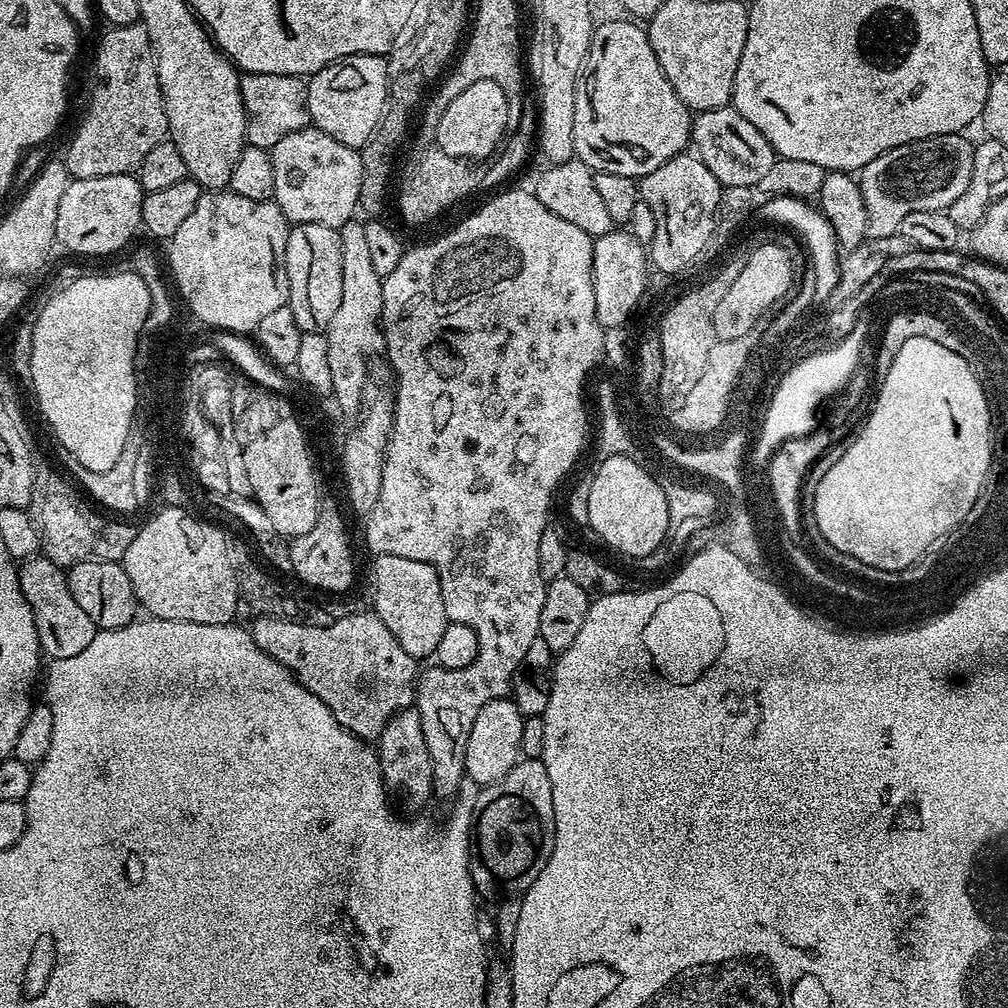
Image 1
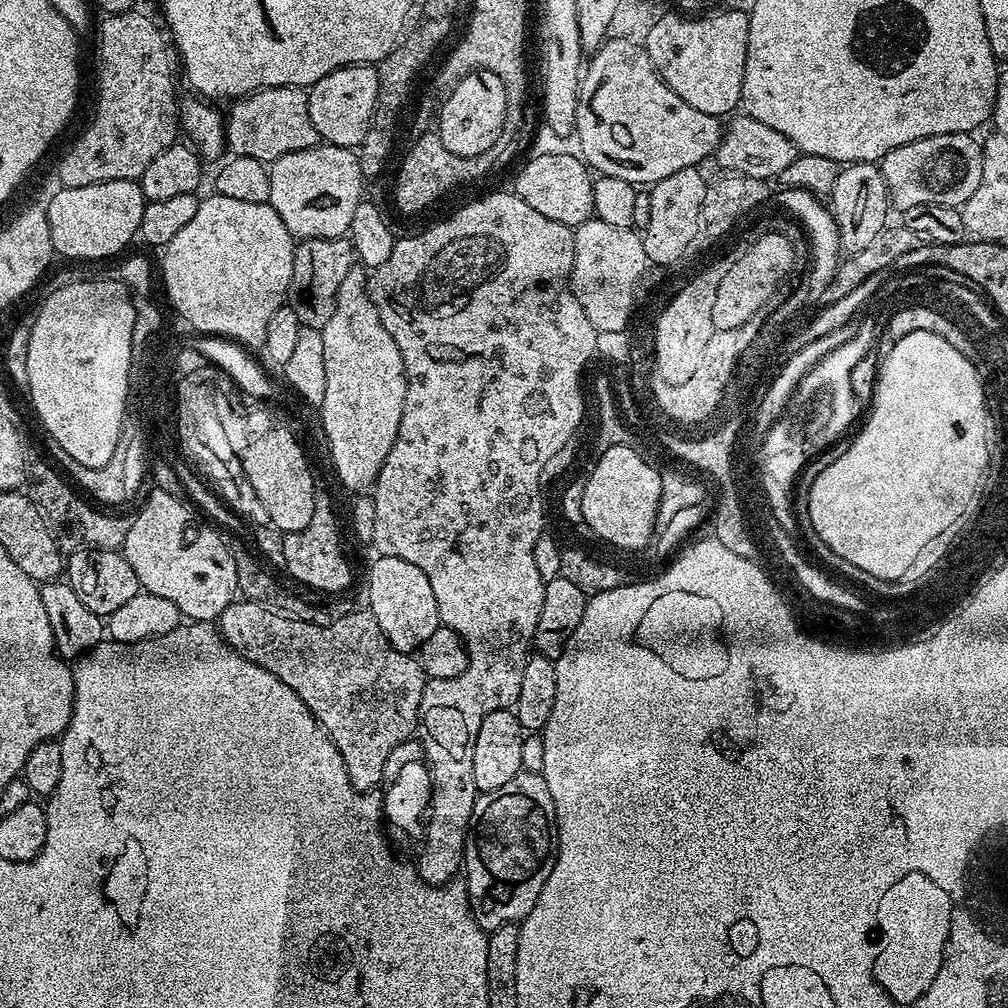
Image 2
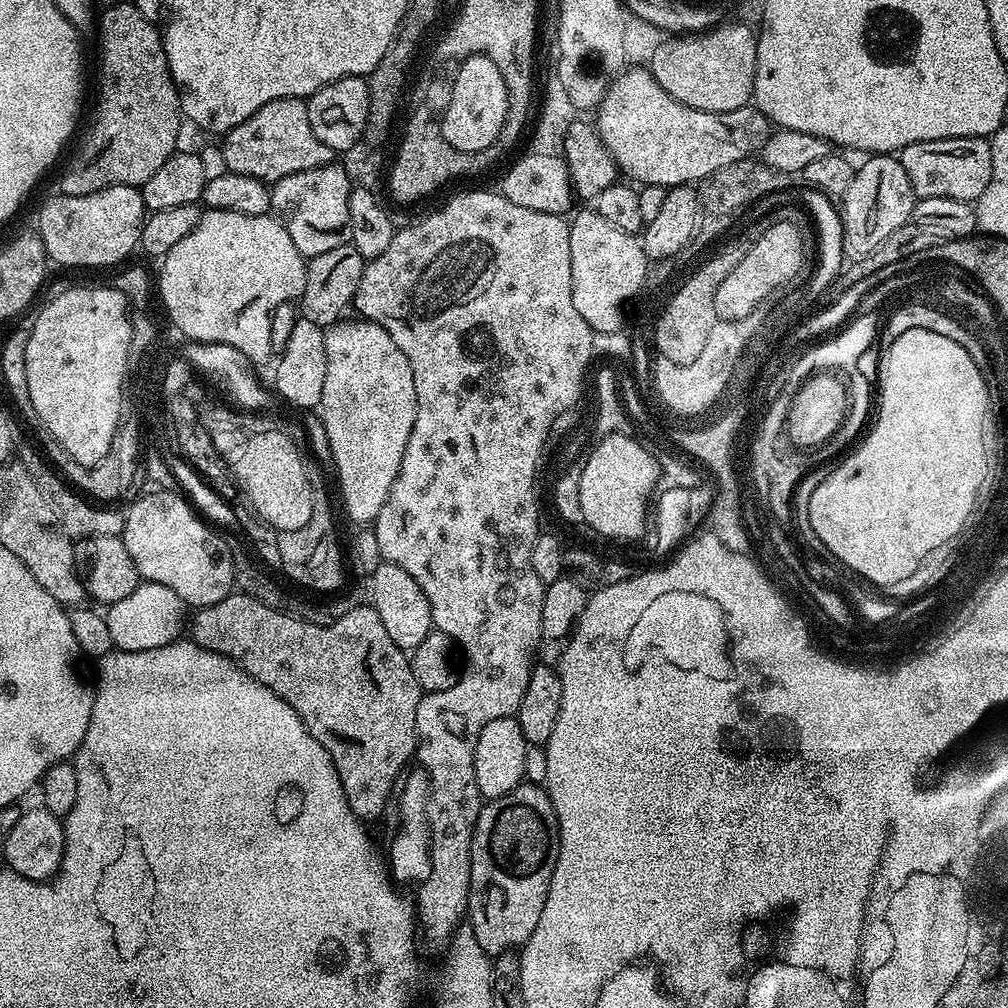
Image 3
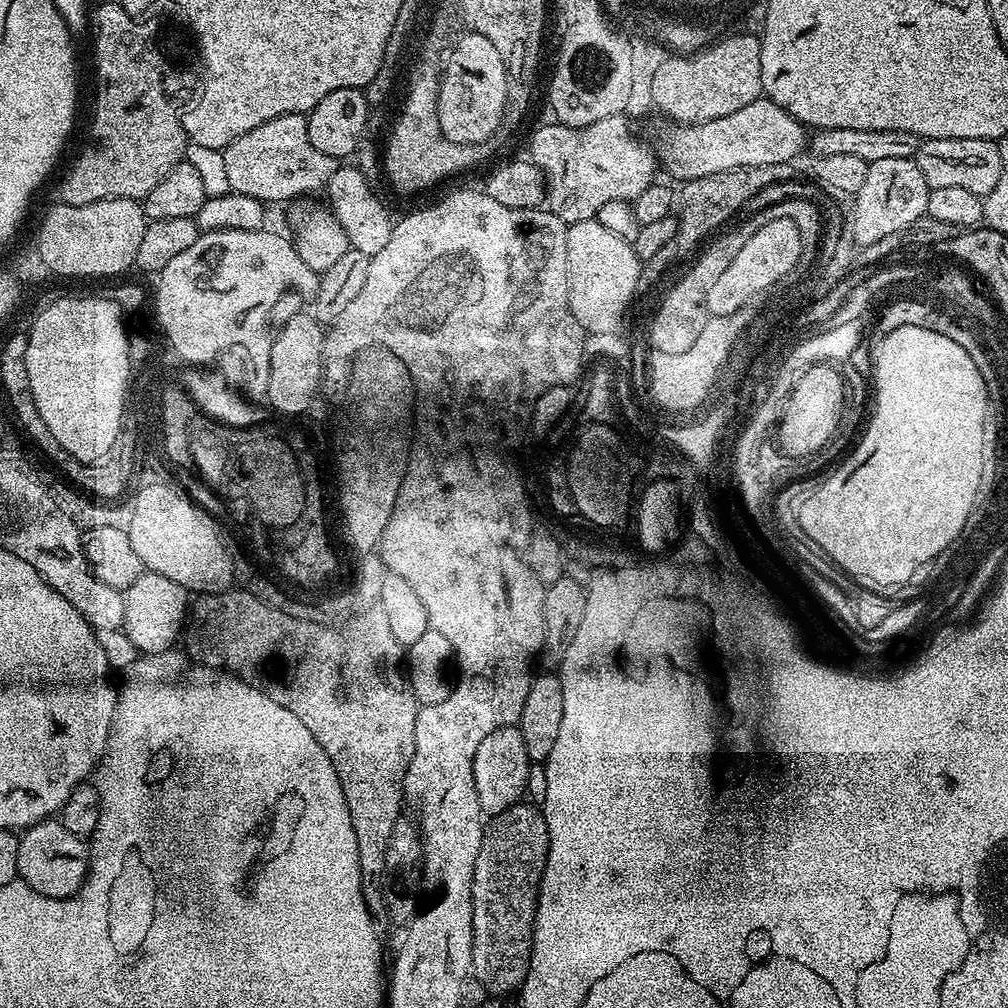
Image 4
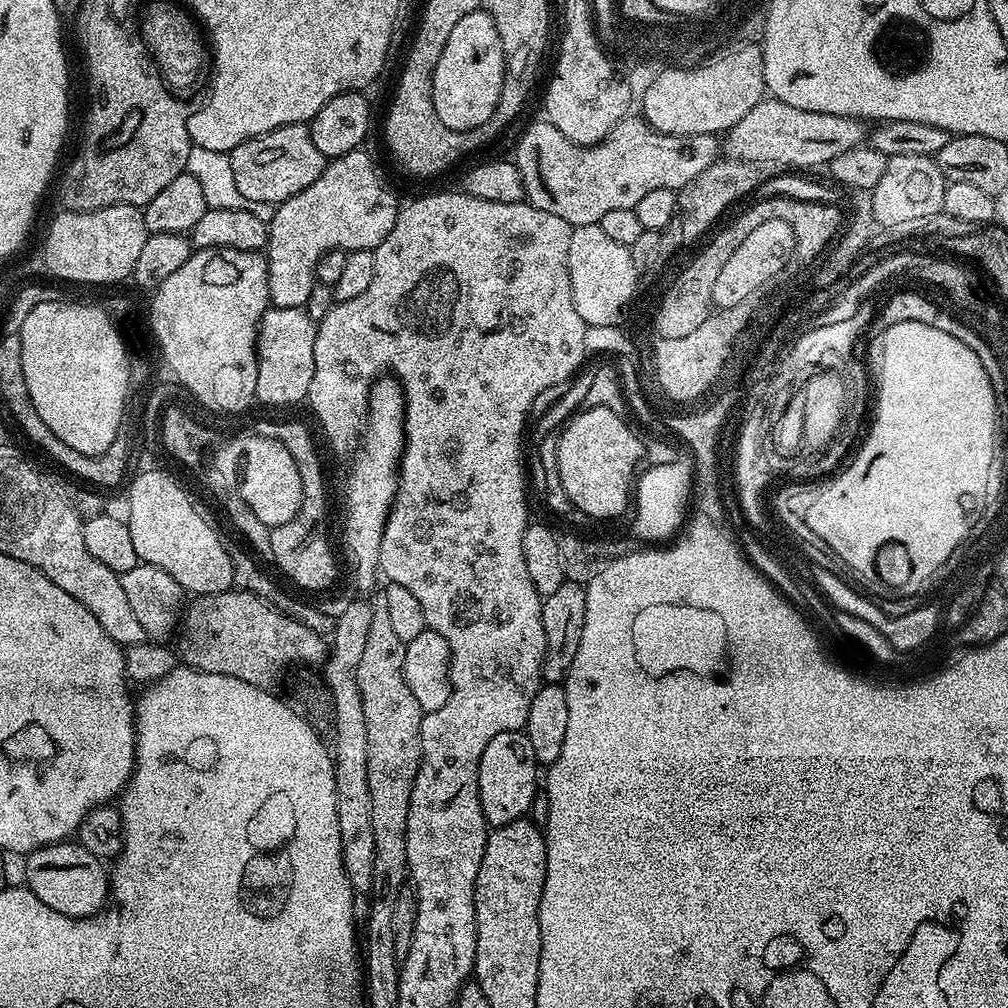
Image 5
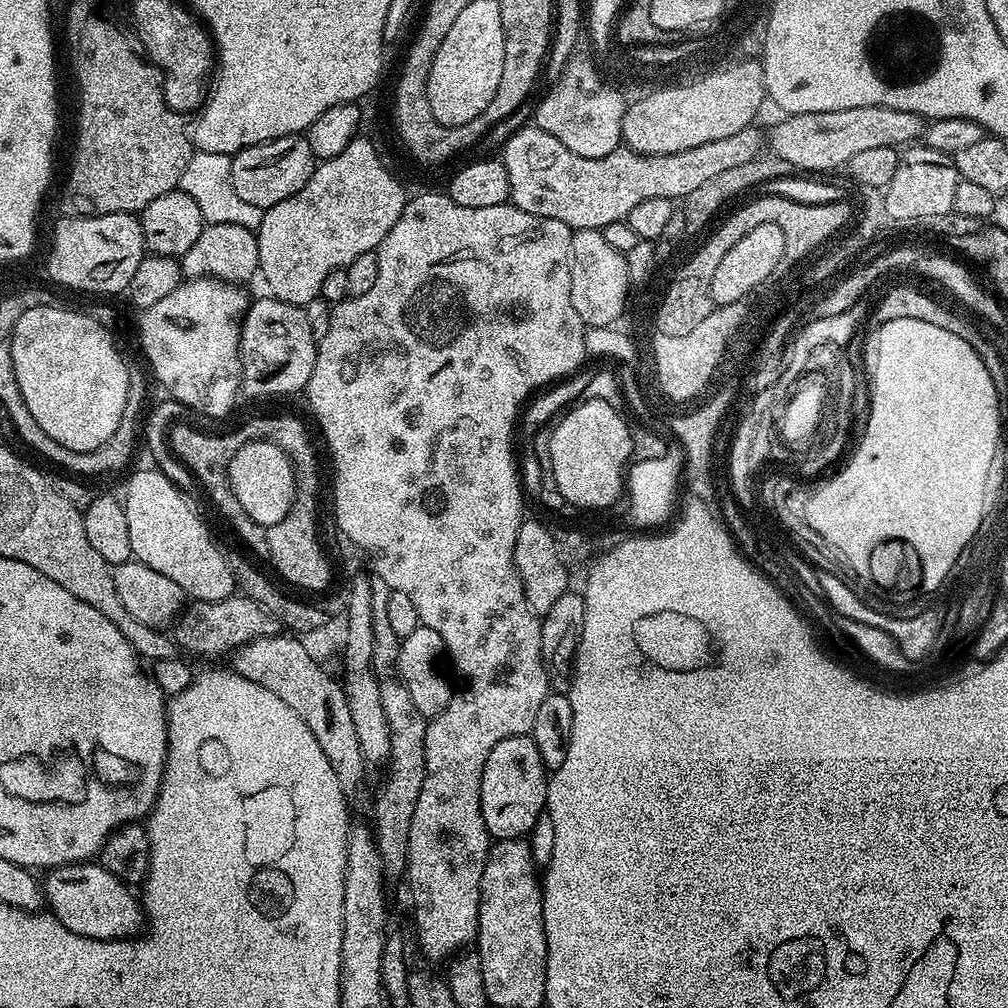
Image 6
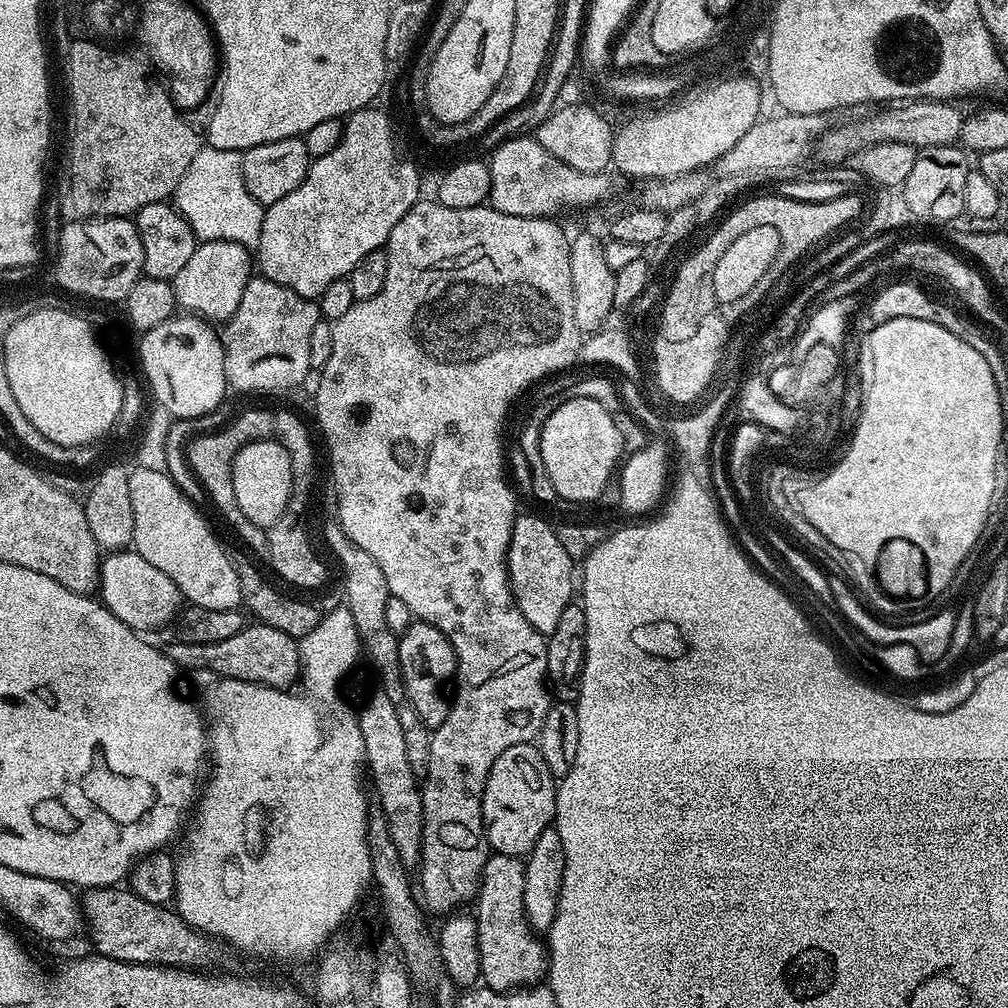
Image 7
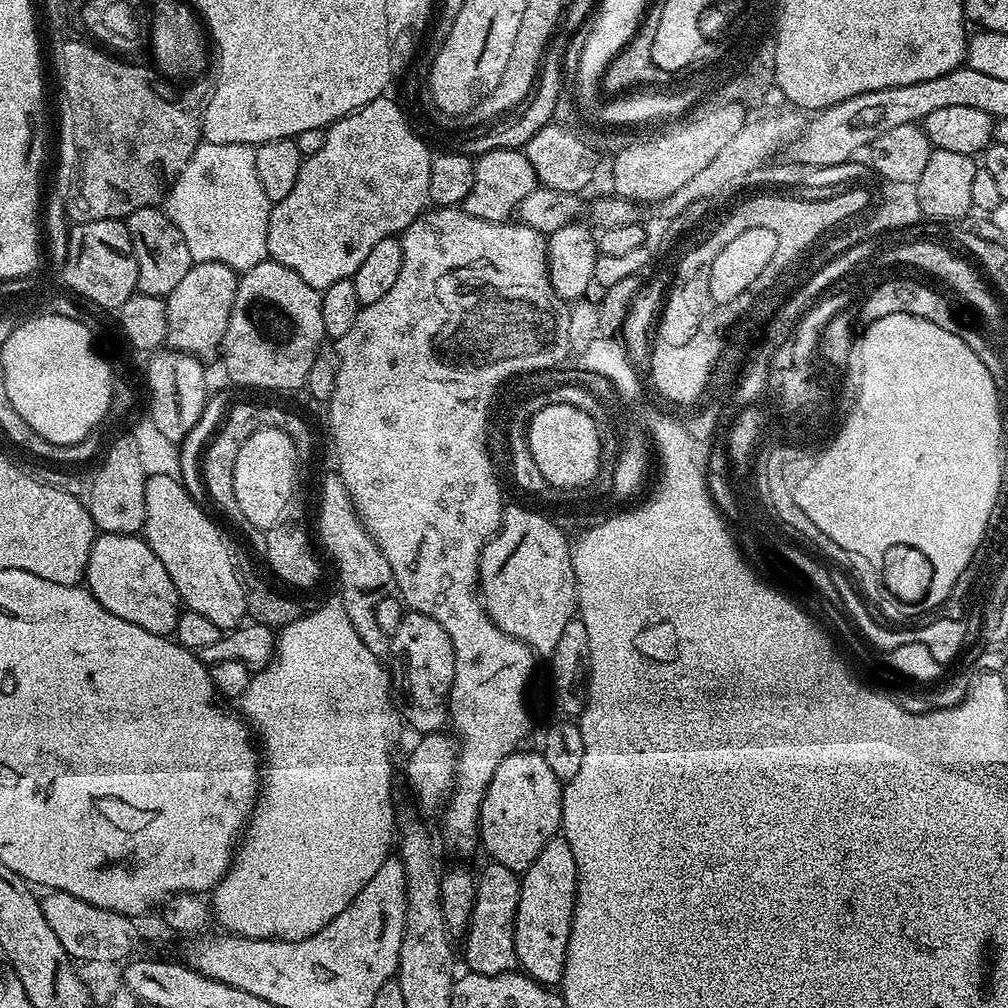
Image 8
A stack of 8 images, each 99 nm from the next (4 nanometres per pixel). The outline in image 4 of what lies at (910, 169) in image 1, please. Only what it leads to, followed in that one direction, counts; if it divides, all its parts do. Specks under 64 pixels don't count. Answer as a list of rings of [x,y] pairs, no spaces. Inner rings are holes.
[[[942,138],[925,139],[914,157],[922,178],[926,178],[929,189],[938,186],[958,186],[961,190],[970,190],[974,194],[986,197],[998,178],[1002,178],[1002,154],[999,143],[982,138]]]

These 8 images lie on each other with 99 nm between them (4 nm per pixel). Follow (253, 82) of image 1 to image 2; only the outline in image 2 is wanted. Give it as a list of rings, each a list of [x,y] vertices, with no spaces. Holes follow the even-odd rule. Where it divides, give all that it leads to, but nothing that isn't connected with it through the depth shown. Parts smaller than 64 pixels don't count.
[[[260,88],[248,96],[241,96],[235,101],[232,109],[227,109],[224,138],[226,148],[233,156],[254,158],[263,164],[271,165],[272,161],[282,158],[282,154],[294,154],[294,150],[312,148],[320,140],[318,130],[314,130],[314,122],[310,122],[310,106],[308,93],[302,88]]]

